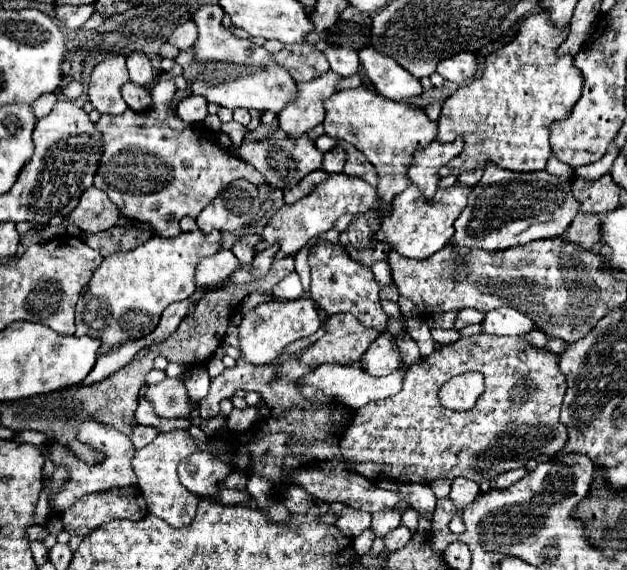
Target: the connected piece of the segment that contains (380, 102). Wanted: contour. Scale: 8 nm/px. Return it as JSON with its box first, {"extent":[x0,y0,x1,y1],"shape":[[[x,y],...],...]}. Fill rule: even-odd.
{"extent":[323,85,437,205],"shape":[[[363,85],[357,89],[333,93],[329,99],[325,99],[323,107],[325,135],[355,145],[361,153],[365,153],[365,157],[375,165],[379,173],[377,197],[381,203],[391,205],[393,197],[409,185],[409,179],[405,179],[405,171],[409,169],[413,151],[427,147],[437,137],[437,123],[429,121],[427,115],[417,107],[385,99],[383,95],[377,95]]]}

